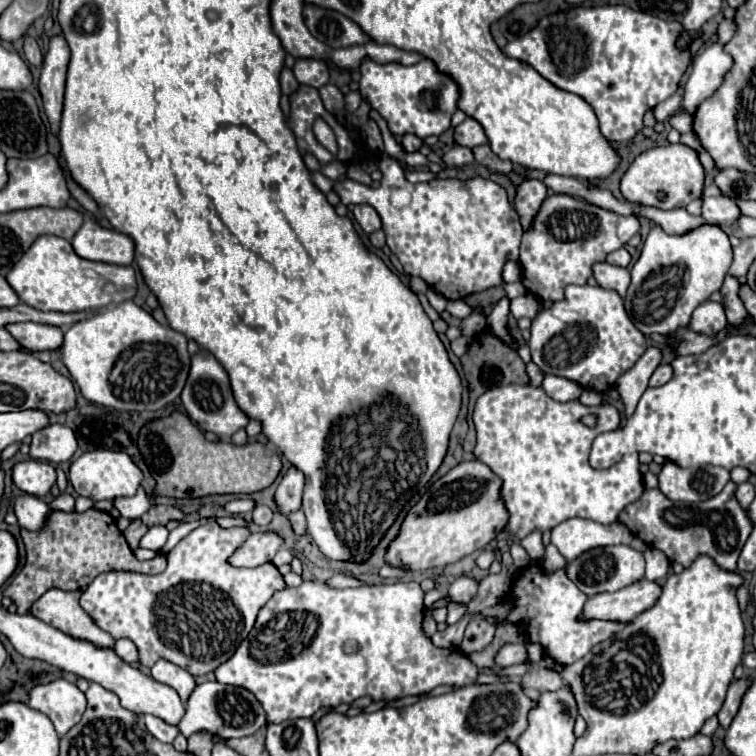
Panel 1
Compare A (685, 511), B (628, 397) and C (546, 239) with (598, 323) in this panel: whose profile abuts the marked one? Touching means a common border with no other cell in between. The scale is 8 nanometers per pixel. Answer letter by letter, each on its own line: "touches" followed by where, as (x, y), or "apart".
A: apart
B: touches (632, 366)
C: touches (566, 288)

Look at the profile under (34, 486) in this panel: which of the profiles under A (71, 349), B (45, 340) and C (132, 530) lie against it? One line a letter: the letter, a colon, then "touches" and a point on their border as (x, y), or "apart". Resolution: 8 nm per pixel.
A: apart
B: apart
C: apart

